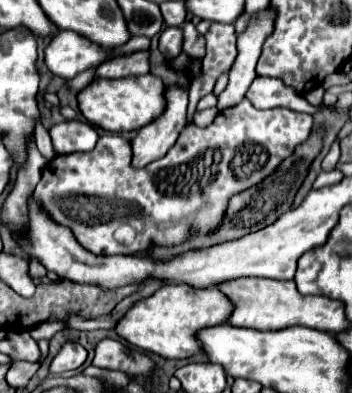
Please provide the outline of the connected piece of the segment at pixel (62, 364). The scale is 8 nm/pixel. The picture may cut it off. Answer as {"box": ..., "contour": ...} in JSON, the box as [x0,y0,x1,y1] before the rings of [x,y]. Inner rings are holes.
{"box":[50,342,88,374],"contour":[[[66,342],[60,352],[54,356],[52,364],[50,364],[50,372],[52,374],[62,374],[62,372],[72,372],[78,370],[84,360],[86,360],[88,352],[84,346],[80,346],[78,342]]]}

